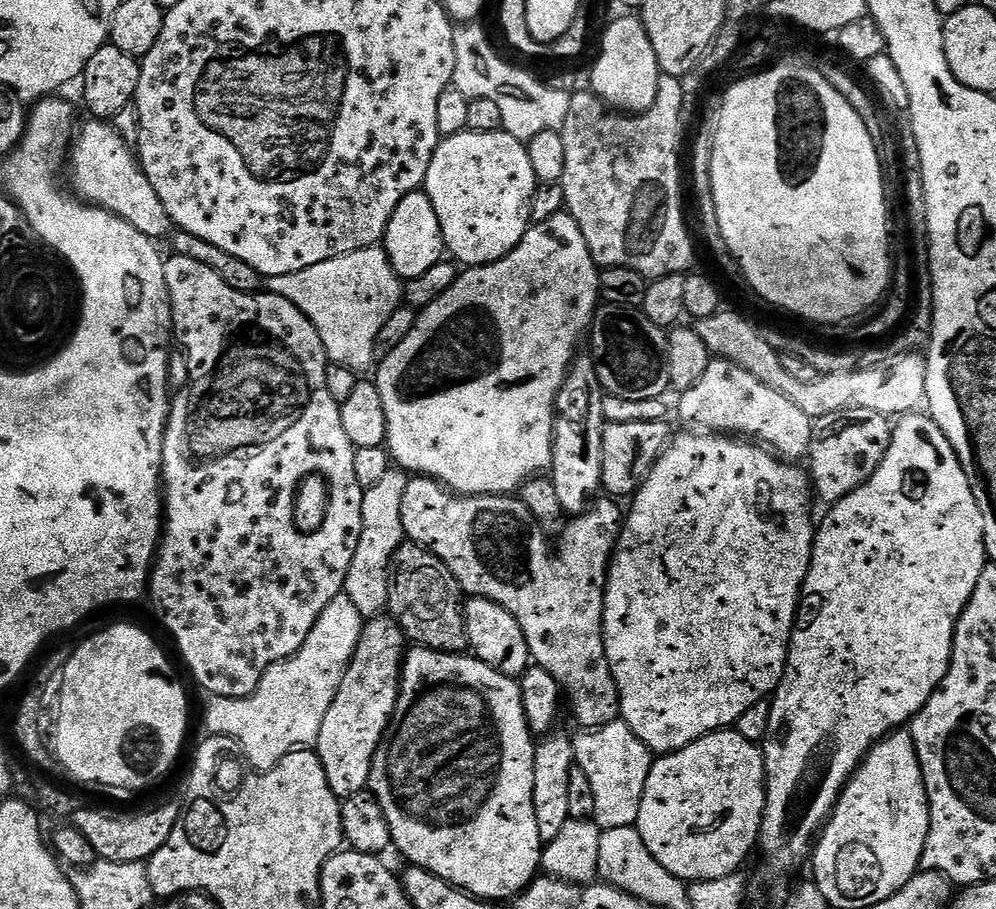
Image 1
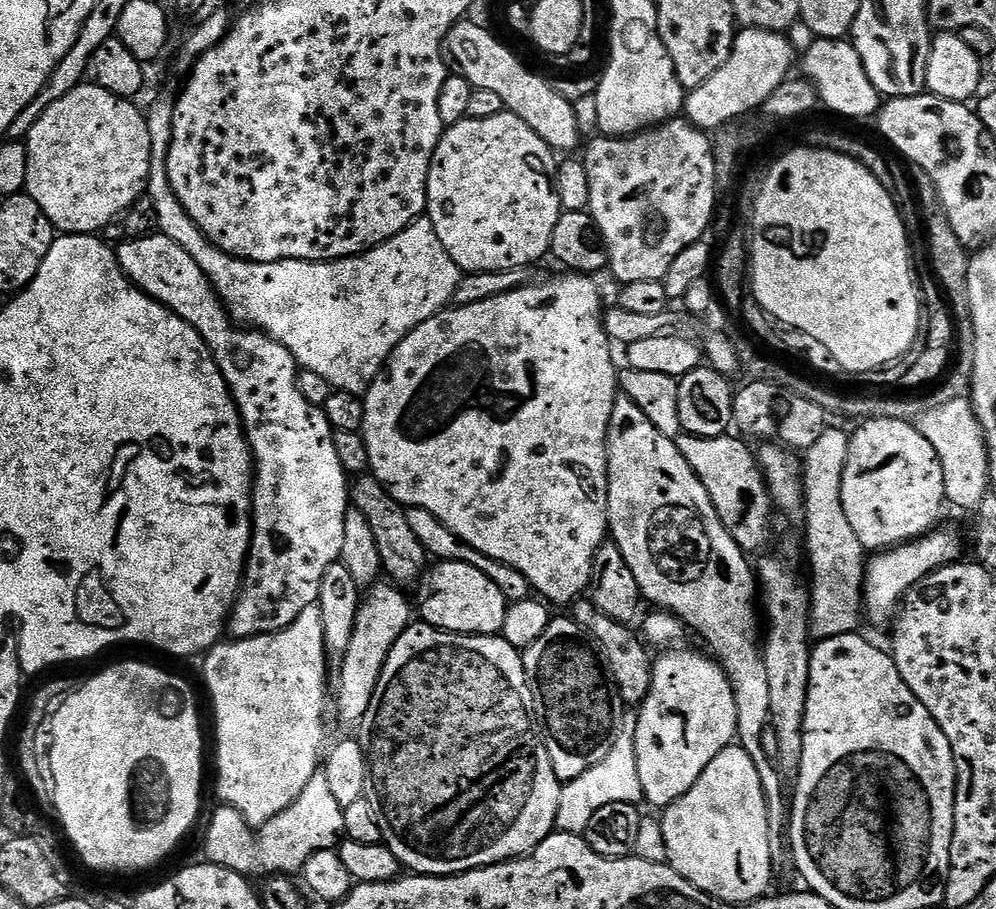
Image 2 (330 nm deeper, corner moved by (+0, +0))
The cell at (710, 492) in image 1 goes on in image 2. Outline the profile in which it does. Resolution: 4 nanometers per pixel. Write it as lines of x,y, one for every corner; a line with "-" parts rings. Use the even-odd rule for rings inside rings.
664,650
655,657
648,697
639,705
636,725
636,757
638,779
642,781
644,800
657,810
663,810
682,798
698,782
700,775
722,754
724,748
733,747
736,740
736,703
728,674
711,655
700,652

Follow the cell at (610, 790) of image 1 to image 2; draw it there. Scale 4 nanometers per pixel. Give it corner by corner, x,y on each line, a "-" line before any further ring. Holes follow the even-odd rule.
635,719
628,720
625,724
623,721
622,727
615,733
612,748
606,754
606,758
602,758
602,762
590,766
590,770
586,770
586,774
578,774
578,778
567,781
567,783
561,787
558,814
556,815
556,828
559,829
559,831
582,834
586,830
590,818
594,818
594,814
598,814
598,810
602,810
602,806
610,806
610,802
626,802
627,804
639,805
641,801
644,800
642,781
638,779
636,725
637,721

